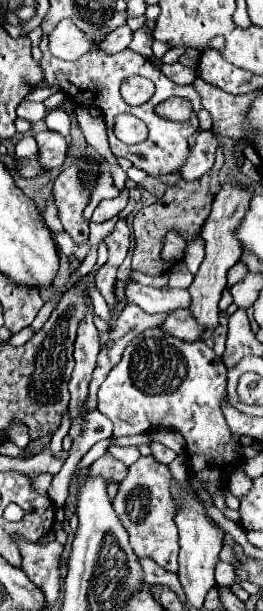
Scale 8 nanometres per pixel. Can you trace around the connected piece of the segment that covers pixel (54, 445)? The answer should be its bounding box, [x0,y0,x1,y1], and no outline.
[44,411,71,454]

